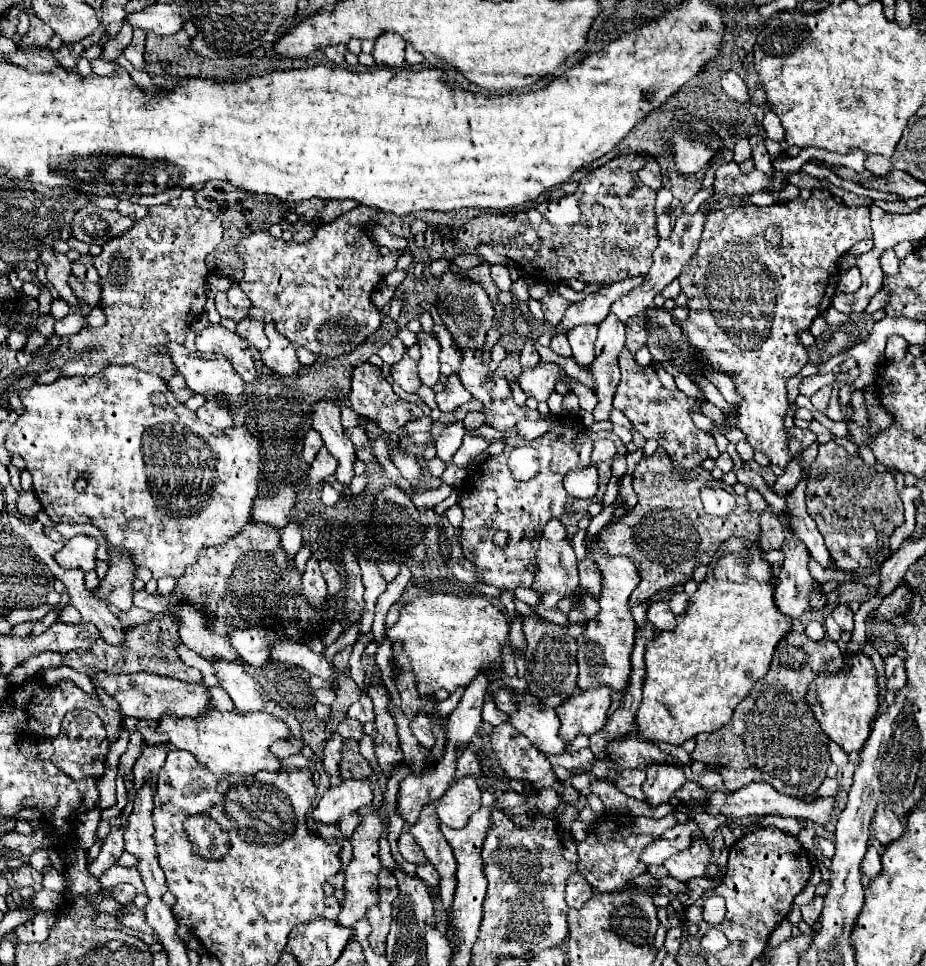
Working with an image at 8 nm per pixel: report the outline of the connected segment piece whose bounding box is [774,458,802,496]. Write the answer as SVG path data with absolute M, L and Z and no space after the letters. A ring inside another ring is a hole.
M794 458L794 460L786 466L784 474L776 480L774 492L778 492L778 496L784 496L786 492L794 490L796 484L800 482L800 478L802 478L802 468L800 468L800 462L796 462L796 460L798 460L798 458Z

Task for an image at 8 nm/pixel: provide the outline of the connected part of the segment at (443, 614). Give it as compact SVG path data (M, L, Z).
M434 594L426 598L416 598L402 606L400 618L394 626L386 630L386 636L394 650L394 662L398 668L410 668L414 680L418 680L418 692L432 694L438 688L454 692L460 686L468 686L480 670L490 670L502 662L500 648L510 644L508 640L508 620L490 600L482 596L454 596L454 594Z

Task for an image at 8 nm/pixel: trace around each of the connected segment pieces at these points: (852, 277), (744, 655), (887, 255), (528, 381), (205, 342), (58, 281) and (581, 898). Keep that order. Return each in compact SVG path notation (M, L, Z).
M852 266L848 272L840 274L836 290L838 292L856 292L858 288L860 288L860 270L856 266Z
M726 540L714 560L708 564L706 580L692 594L686 610L676 616L676 628L660 632L646 646L646 682L642 688L642 704L636 712L640 736L646 740L668 742L680 746L702 732L720 730L732 720L736 706L750 694L752 686L770 670L776 646L788 632L792 620L778 612L774 604L772 564L762 558L760 544L746 548L742 540Z
M886 250L886 252L882 254L880 263L885 275L893 276L899 271L899 259L896 258L894 250Z
M538 364L534 368L524 370L518 376L520 388L526 392L526 396L536 398L538 402L546 402L548 396L554 392L554 384L560 380L562 370L556 364Z
M220 324L206 326L204 330L200 330L196 334L196 350L224 354L244 382L252 382L256 376L248 342L244 338L240 338L236 332L228 332Z
M44 248L40 254L40 260L44 260L48 264L48 272L46 278L52 282L52 286L56 288L58 296L64 298L72 310L80 310L80 300L76 298L76 294L72 292L68 280L72 276L72 262L68 260L66 254L56 254L52 252L52 248Z
M574 874L568 878L566 884L566 904L570 908L582 908L592 896L592 888L590 884L586 884L586 878L582 874Z

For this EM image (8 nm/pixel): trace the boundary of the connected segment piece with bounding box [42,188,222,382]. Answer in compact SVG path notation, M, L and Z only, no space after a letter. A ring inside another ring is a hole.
M184 188L182 194L166 204L152 206L148 216L138 220L132 230L126 234L108 240L102 246L102 254L94 258L94 266L100 274L102 284L102 310L106 314L106 326L102 328L82 328L74 336L64 336L54 356L42 362L44 370L56 368L62 376L94 376L102 372L102 368L110 364L134 364L144 372L152 372L162 376L166 382L176 374L175 366L168 354L164 354L166 342L184 342L186 328L192 320L196 320L204 312L206 304L206 256L220 244L222 240L222 220L218 220L212 212L198 208L194 200L194 190ZM126 270L124 276L118 272ZM112 288L120 296L112 296Z

